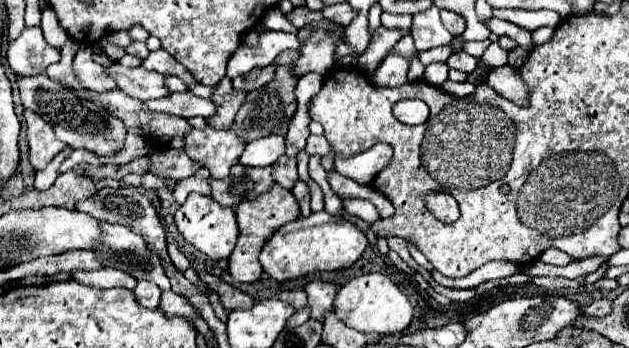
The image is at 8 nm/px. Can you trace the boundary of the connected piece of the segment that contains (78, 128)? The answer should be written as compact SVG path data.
M45 74L17 76L17 82L19 82L19 92L21 92L21 104L27 110L41 114L43 120L49 120L49 124L53 124L55 134L61 142L73 148L87 148L99 156L109 156L123 148L125 126L119 118L111 116L107 110L99 108L97 104L89 100L79 100L69 90L59 88L59 84L49 80Z

